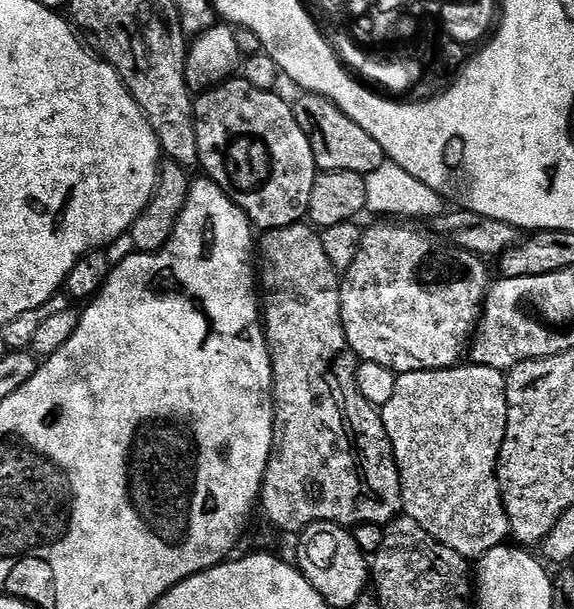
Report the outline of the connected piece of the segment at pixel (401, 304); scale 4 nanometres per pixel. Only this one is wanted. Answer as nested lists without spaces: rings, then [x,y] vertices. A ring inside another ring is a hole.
[[[377,222],[374,228],[366,227],[361,234],[359,254],[355,254],[355,262],[343,274],[341,280],[341,321],[346,332],[347,342],[358,361],[379,362],[379,366],[387,366],[398,374],[402,372],[426,372],[436,368],[452,368],[462,363],[467,352],[467,341],[474,331],[485,302],[485,294],[491,287],[489,272],[485,269],[486,261],[480,256],[471,254],[466,248],[456,248],[432,231],[420,232],[417,228],[408,228],[405,222]]]

